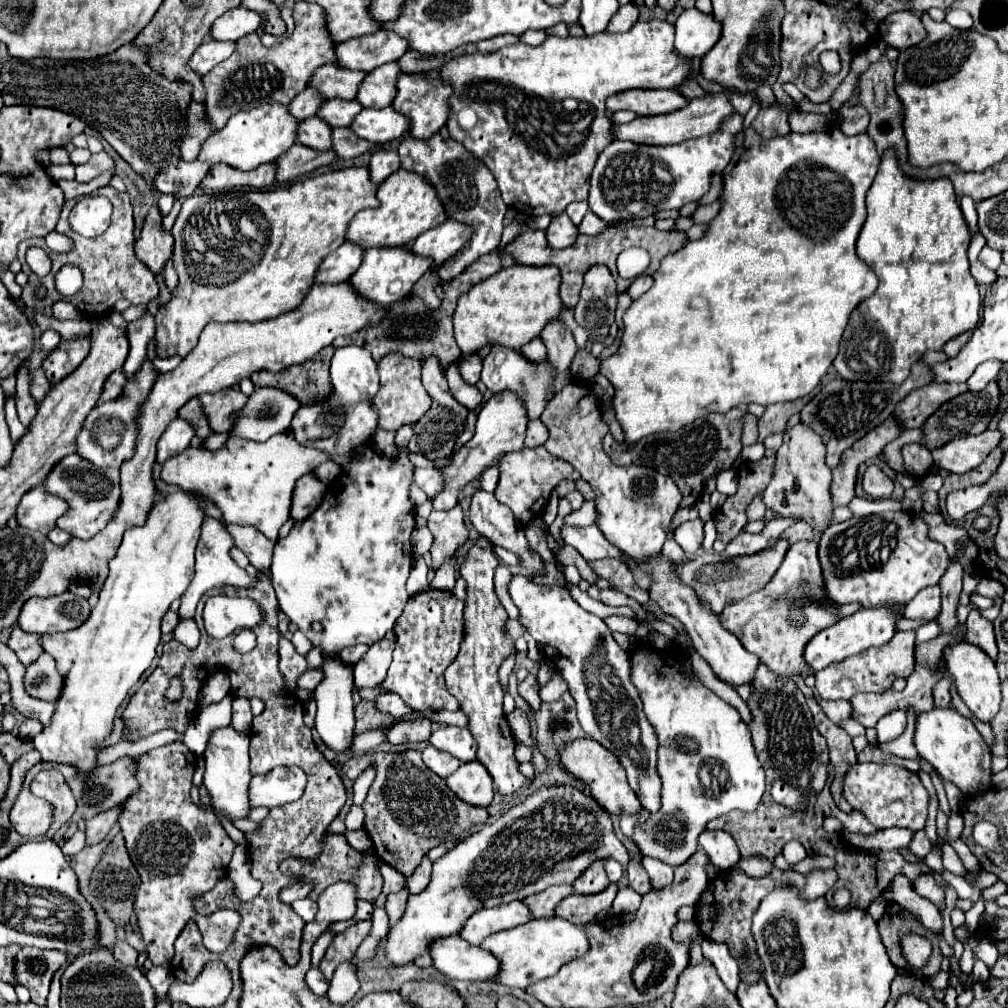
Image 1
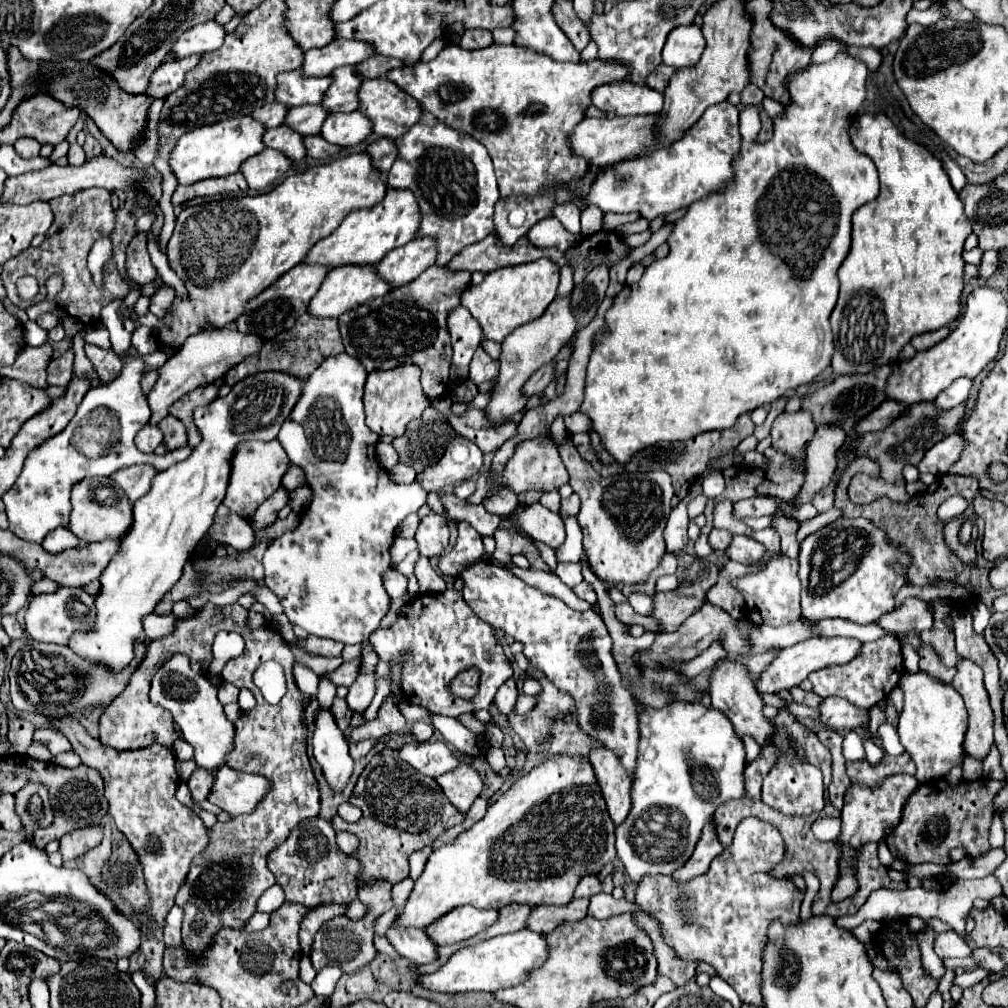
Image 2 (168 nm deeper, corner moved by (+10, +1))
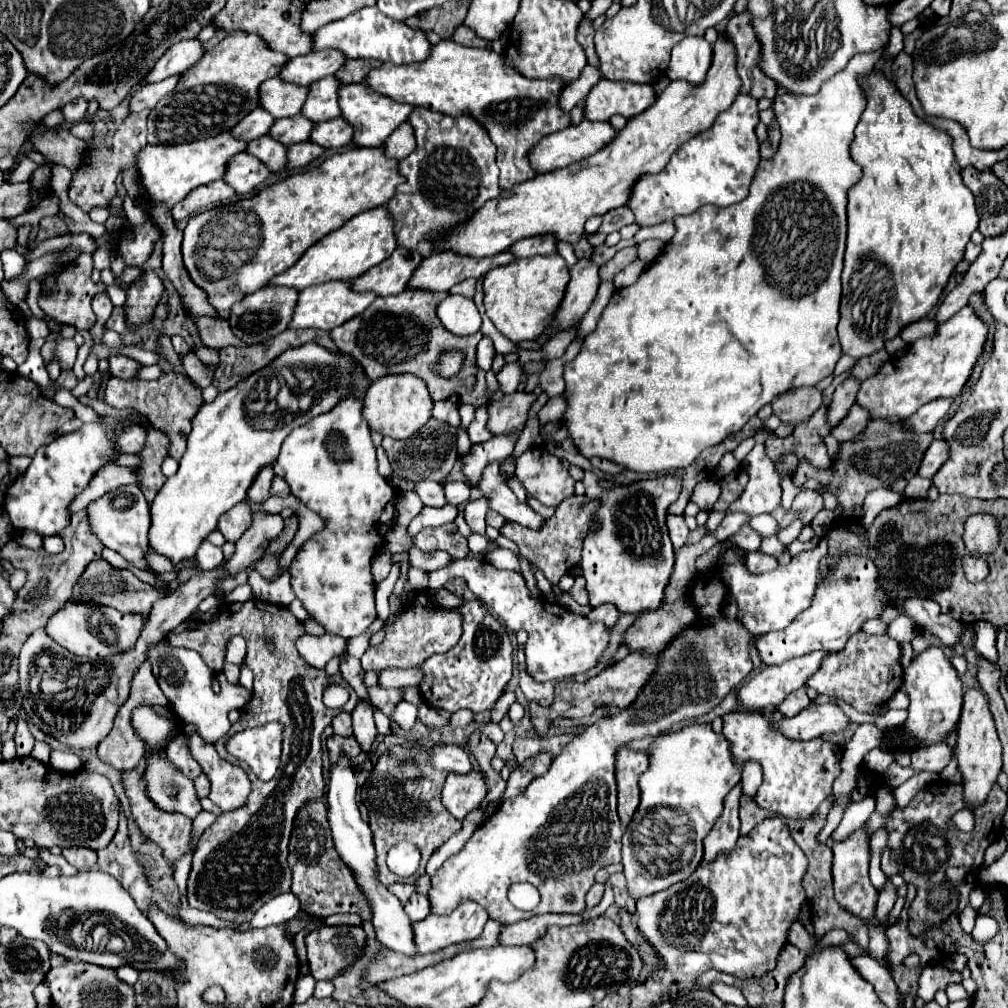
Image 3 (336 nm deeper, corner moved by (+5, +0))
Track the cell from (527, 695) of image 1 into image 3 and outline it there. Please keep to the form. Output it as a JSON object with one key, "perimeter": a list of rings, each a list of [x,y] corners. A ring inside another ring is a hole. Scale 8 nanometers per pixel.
{"perimeter":[[[506,691],[506,693],[504,693],[504,695],[494,703],[494,707],[490,709],[490,721],[492,721],[492,723],[500,723],[502,717],[506,715],[508,707],[510,707],[514,701],[516,701],[516,699],[514,699],[514,693]]]}

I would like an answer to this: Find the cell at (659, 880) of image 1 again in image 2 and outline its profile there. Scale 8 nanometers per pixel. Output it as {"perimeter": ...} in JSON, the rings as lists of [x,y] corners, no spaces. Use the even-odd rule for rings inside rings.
{"perimeter":[[[745,818],[733,836],[733,844],[723,850],[721,856],[717,856],[711,862],[711,868],[703,874],[693,878],[691,882],[675,886],[669,876],[643,876],[643,880],[637,886],[635,902],[649,914],[655,914],[659,924],[663,926],[663,938],[667,938],[667,944],[677,952],[683,960],[703,960],[711,964],[717,974],[733,986],[733,990],[739,994],[743,1002],[763,1006],[761,994],[759,994],[759,978],[761,978],[761,948],[767,942],[767,926],[773,918],[779,918],[783,924],[791,924],[799,920],[799,906],[803,902],[803,892],[797,890],[797,886],[789,878],[771,878],[767,874],[769,868],[773,868],[785,852],[785,844],[781,834],[775,826],[757,820],[757,818]]]}

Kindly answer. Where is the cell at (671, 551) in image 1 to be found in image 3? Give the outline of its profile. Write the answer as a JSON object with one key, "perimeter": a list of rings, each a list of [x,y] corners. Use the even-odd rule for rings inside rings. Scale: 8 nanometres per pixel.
{"perimeter":[[[468,557],[450,563],[448,567],[436,569],[428,573],[428,589],[442,589],[446,581],[462,577],[470,591],[476,593],[478,601],[484,609],[496,613],[510,631],[528,631],[528,641],[524,645],[526,651],[526,671],[538,681],[554,681],[568,679],[576,673],[584,673],[598,663],[598,657],[608,645],[608,627],[604,623],[592,623],[586,617],[570,613],[566,607],[558,603],[548,603],[544,599],[532,599],[522,575],[516,571],[502,571],[492,567],[488,561],[480,557]]]}

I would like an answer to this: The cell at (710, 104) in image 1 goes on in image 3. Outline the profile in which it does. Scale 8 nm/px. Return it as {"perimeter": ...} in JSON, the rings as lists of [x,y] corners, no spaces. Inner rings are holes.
{"perimeter":[[[584,119],[578,127],[566,127],[564,131],[556,131],[556,133],[540,139],[540,143],[536,143],[528,151],[530,167],[532,167],[532,171],[536,171],[536,175],[542,175],[542,173],[572,165],[572,163],[586,159],[588,155],[594,155],[596,151],[600,151],[600,147],[604,147],[604,143],[608,143],[608,139],[612,139],[612,135],[616,135],[616,131],[610,123],[598,123],[598,121]]]}

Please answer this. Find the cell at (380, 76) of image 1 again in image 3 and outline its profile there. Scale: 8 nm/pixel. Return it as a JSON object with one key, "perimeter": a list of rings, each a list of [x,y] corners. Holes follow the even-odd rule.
{"perimeter":[[[324,77],[308,87],[308,97],[302,107],[302,115],[310,119],[312,123],[328,121],[340,117],[338,103],[336,103],[336,91],[340,89],[340,83],[336,83],[336,77]]]}

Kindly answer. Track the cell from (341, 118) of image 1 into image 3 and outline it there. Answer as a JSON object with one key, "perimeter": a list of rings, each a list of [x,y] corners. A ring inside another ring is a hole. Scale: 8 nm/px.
{"perimeter":[[[294,115],[288,119],[278,119],[270,127],[268,135],[282,145],[292,145],[292,143],[302,143],[308,141],[308,135],[312,131],[312,121],[304,119],[302,115]]]}

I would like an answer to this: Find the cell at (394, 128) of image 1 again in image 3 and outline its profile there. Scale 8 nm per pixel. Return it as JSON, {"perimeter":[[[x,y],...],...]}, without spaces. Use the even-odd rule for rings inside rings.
{"perimeter":[[[336,117],[332,121],[316,123],[310,133],[310,141],[324,149],[338,149],[352,141],[352,127],[344,123],[344,119]]]}

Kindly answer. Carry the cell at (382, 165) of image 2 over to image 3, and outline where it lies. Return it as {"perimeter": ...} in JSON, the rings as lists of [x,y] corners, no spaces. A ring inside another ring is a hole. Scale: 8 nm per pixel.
{"perimeter":[[[402,123],[402,127],[398,127],[390,137],[388,143],[384,143],[386,147],[386,155],[394,157],[394,159],[404,159],[414,147],[416,147],[416,137],[412,131],[410,123]]]}

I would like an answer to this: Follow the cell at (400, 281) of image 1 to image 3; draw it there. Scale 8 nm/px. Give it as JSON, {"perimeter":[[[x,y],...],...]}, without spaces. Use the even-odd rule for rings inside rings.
{"perimeter":[[[322,283],[320,287],[308,287],[308,291],[300,291],[300,295],[298,295],[294,315],[290,321],[290,329],[314,327],[314,329],[322,329],[322,331],[332,331],[334,327],[360,315],[374,299],[376,299],[376,295],[372,295],[372,293],[352,293],[348,283]]]}

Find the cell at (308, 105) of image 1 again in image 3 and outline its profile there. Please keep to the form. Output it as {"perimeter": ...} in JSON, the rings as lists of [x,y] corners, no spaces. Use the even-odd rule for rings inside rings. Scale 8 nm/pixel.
{"perimeter":[[[252,111],[250,115],[246,115],[236,127],[230,129],[232,137],[238,141],[252,141],[258,139],[260,135],[268,133],[268,127],[274,123],[274,119],[266,113],[266,111]]]}

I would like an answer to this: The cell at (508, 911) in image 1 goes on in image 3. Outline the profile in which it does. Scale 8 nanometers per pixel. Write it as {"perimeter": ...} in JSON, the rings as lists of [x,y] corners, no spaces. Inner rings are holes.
{"perimeter":[[[460,903],[460,907],[452,913],[452,915],[428,915],[428,919],[412,923],[412,931],[414,931],[414,943],[420,955],[424,953],[432,953],[438,949],[444,949],[452,943],[462,943],[462,941],[472,941],[476,939],[484,925],[488,921],[488,913],[478,905],[478,903]]]}

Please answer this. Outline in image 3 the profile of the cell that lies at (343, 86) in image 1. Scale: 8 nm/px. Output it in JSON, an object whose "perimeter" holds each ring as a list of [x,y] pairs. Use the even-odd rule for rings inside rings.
{"perimeter":[[[278,77],[266,79],[258,87],[260,107],[266,109],[274,119],[296,115],[304,105],[306,93],[308,93],[308,87],[296,87],[294,83],[284,83]]]}

